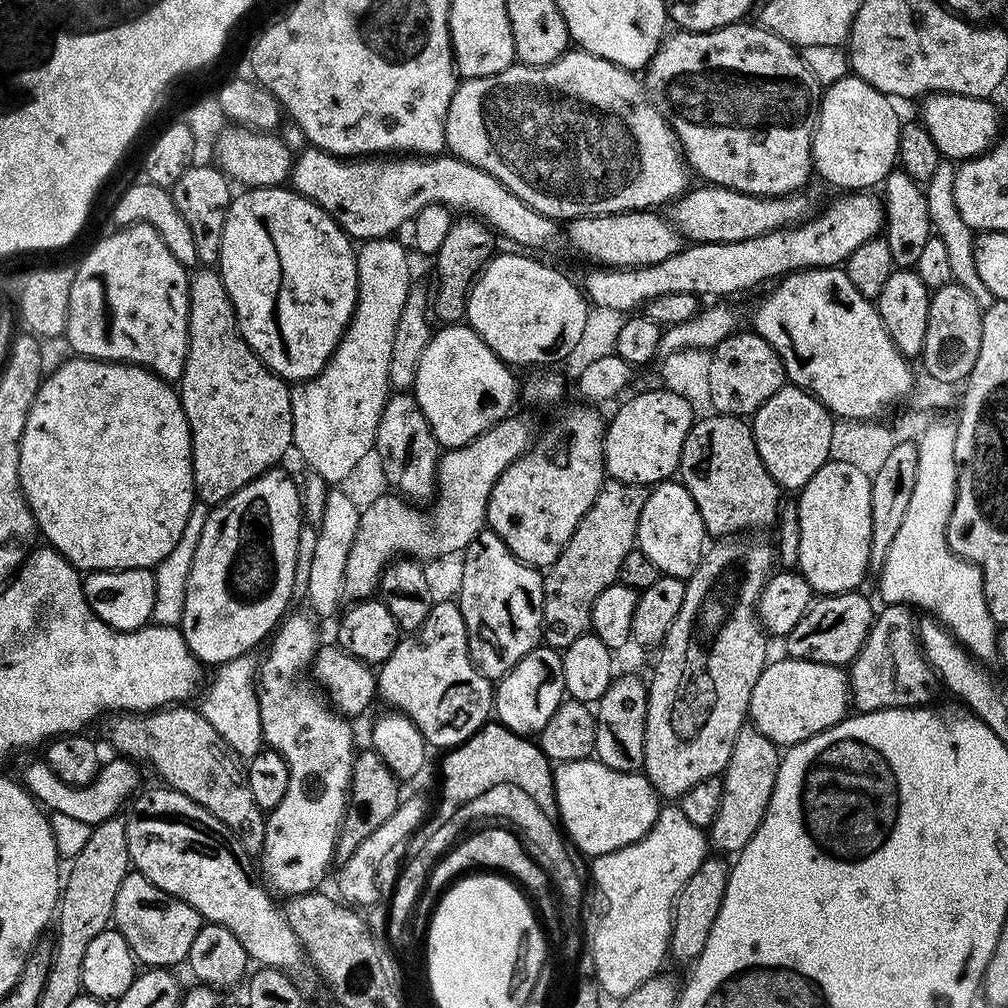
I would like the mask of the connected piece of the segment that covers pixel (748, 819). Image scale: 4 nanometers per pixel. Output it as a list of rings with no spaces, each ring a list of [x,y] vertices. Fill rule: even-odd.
[[[745,726],[738,730],[738,738],[732,747],[728,765],[722,773],[724,793],[720,803],[720,816],[724,818],[716,819],[706,832],[715,851],[717,848],[720,852],[739,854],[748,845],[750,838],[758,830],[764,809],[768,807],[768,800],[772,797],[776,769],[779,768],[781,759],[777,745],[763,736],[755,726]],[[726,816],[732,820],[724,820]]]

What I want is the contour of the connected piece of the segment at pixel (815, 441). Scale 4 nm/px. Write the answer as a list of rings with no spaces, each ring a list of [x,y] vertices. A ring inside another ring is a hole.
[[[785,383],[751,417],[758,454],[774,482],[781,489],[799,490],[827,464],[831,454],[834,417],[821,400],[794,383]]]

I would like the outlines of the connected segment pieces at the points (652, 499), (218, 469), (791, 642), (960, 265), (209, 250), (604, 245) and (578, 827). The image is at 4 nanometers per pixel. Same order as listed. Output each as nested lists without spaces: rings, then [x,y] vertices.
[[[679,482],[657,484],[649,491],[646,506],[638,518],[636,548],[665,576],[687,578],[700,568],[706,551],[704,523],[700,521],[698,510],[690,494]]]
[[[200,268],[189,279],[188,294],[188,353],[184,359],[184,373],[180,375],[178,381],[178,395],[180,403],[184,405],[184,413],[188,419],[188,428],[191,430],[192,442],[192,479],[196,482],[196,491],[199,499],[209,506],[221,504],[228,496],[234,493],[242,486],[248,484],[254,478],[267,472],[269,468],[275,467],[281,463],[280,459],[287,454],[288,448],[293,447],[292,443],[292,393],[289,385],[281,380],[276,373],[269,370],[261,360],[256,357],[255,352],[240,336],[239,329],[236,326],[236,314],[232,303],[229,300],[229,294],[225,290],[224,284],[220,280],[217,271],[210,268]]]
[[[863,591],[839,592],[837,596],[820,596],[813,599],[803,618],[787,636],[782,644],[793,660],[809,660],[819,664],[837,666],[851,665],[856,655],[862,650],[866,638],[872,629],[874,608],[863,596]]]
[[[947,158],[939,159],[936,170],[928,179],[924,191],[927,200],[927,212],[929,213],[930,225],[943,243],[946,250],[947,261],[949,263],[952,279],[960,284],[975,300],[975,304],[984,311],[995,303],[996,299],[986,288],[986,284],[980,279],[974,260],[974,232],[966,226],[958,214],[957,207],[954,206],[953,184],[954,174],[957,165],[955,161]]]
[[[197,163],[195,166],[186,169],[182,174],[182,178],[178,178],[178,182],[174,182],[171,186],[171,194],[174,198],[174,206],[178,206],[178,214],[182,214],[182,219],[186,221],[186,226],[190,226],[190,235],[194,238],[194,250],[196,251],[196,259],[201,265],[212,266],[217,263],[220,259],[220,247],[222,246],[222,230],[226,226],[226,218],[228,217],[228,207],[232,205],[234,199],[234,192],[231,192],[228,187],[230,187],[230,182],[228,178],[221,172],[218,168],[214,166],[209,166],[206,168],[204,165]]]
[[[629,210],[606,216],[576,216],[567,221],[568,240],[601,269],[644,268],[670,258],[682,247],[680,233],[655,214],[652,210]]]
[[[595,758],[557,763],[552,774],[551,795],[553,797],[556,796],[556,808],[558,811],[560,811],[558,820],[562,825],[563,831],[566,833],[567,839],[571,841],[571,843],[575,845],[575,847],[577,844],[577,846],[580,847],[586,855],[588,855],[588,858],[605,856],[605,854],[607,854],[608,852],[616,852],[619,848],[625,848],[626,846],[630,846],[634,842],[638,842],[641,837],[643,837],[645,833],[647,833],[649,829],[652,828],[654,822],[656,821],[656,816],[658,815],[658,813],[660,813],[662,807],[661,801],[658,799],[657,794],[653,790],[652,784],[648,781],[647,776],[641,774],[639,771],[619,772],[618,770],[614,770],[608,766],[600,764],[599,761]]]

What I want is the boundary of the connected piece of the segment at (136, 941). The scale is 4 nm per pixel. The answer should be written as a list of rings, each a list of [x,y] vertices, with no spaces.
[[[129,870],[114,897],[111,923],[115,931],[126,938],[133,956],[148,968],[171,969],[172,964],[183,965],[202,925],[202,917],[194,906],[182,902],[174,894],[166,894],[154,882],[150,882],[138,870]]]

